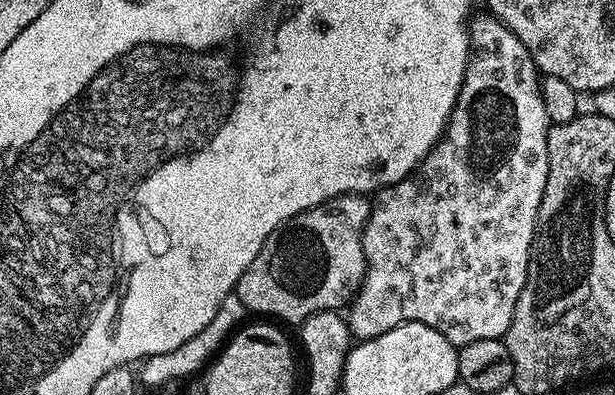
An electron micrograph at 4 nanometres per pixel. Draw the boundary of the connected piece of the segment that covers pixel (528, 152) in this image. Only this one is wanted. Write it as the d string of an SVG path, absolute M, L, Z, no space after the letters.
M490 20L487 26L476 30L476 50L466 70L466 79L458 93L454 111L450 114L448 131L442 142L431 153L422 178L411 176L398 182L385 195L379 206L375 205L366 221L366 229L362 243L366 252L366 276L362 279L362 289L358 291L348 310L348 323L351 335L355 339L375 338L403 322L419 322L428 328L436 328L449 342L456 347L464 347L478 340L501 339L512 324L512 316L516 308L516 300L520 300L520 292L526 283L526 273L530 263L530 246L534 243L534 229L538 219L540 200L544 196L544 184L548 184L548 136L547 130L552 123L547 118L545 104L540 93L540 80L536 78L536 67L530 59L530 53L516 40L516 36L497 20Z

